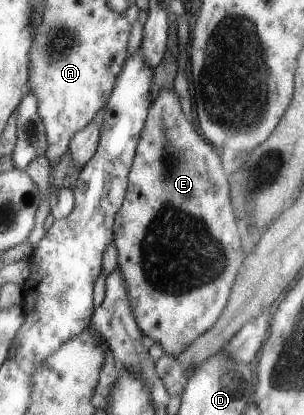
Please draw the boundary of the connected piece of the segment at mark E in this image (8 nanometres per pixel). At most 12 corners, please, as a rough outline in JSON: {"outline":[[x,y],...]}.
{"outline":[[177,94],[116,213],[146,340],[177,357],[244,261],[227,176]]}

